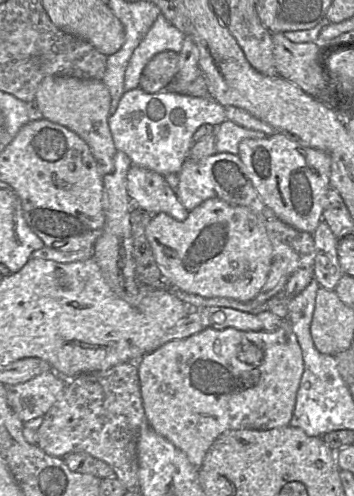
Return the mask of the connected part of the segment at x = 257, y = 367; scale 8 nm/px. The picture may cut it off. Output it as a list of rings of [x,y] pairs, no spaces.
[[[283,319],[281,326],[275,331],[242,331],[235,328],[217,330],[204,328],[202,331],[187,338],[172,340],[161,345],[154,351],[145,354],[137,362],[142,404],[149,427],[180,449],[197,468],[202,465],[206,453],[213,442],[224,432],[239,429],[270,430],[290,426],[289,423],[293,415],[296,395],[303,370],[302,351],[296,335],[293,332],[292,325],[287,319]]]

